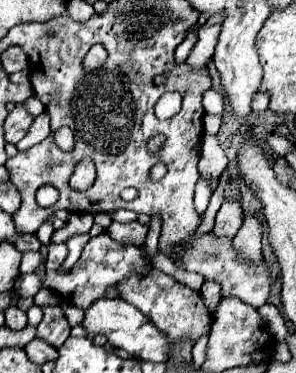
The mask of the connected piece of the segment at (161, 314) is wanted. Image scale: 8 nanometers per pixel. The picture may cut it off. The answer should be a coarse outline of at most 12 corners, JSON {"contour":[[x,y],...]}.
{"contour":[[162,270],[122,282],[134,304],[174,344],[212,322],[202,294]]}

